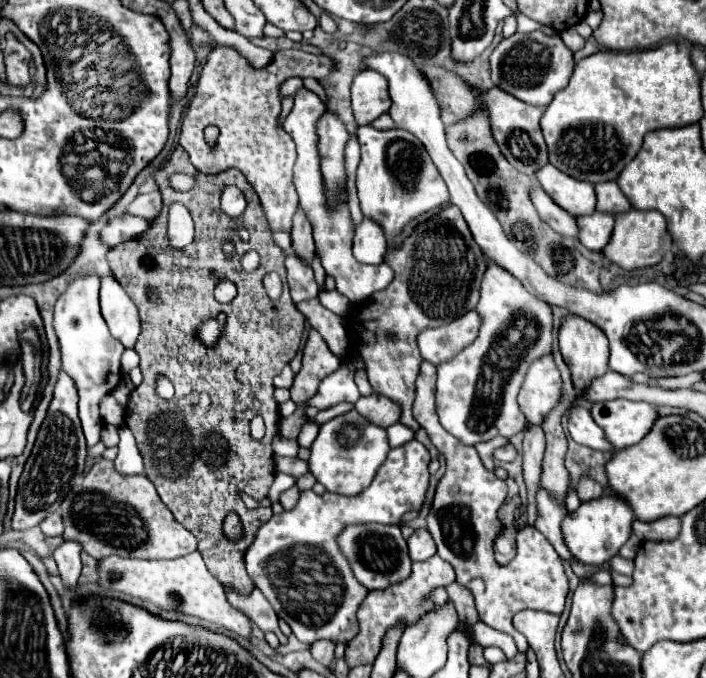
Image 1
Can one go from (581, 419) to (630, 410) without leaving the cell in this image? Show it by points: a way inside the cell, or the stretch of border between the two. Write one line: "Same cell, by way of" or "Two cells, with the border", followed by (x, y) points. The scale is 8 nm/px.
Two cells, with the border (588, 406), (595, 423), (601, 427), (607, 441), (614, 447), (614, 450)

